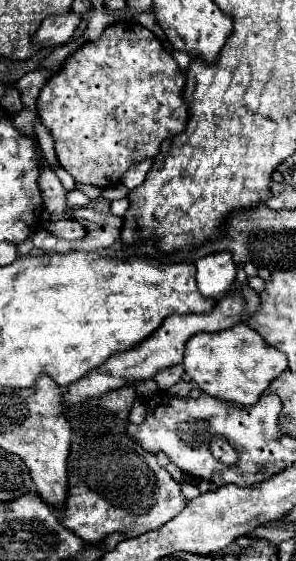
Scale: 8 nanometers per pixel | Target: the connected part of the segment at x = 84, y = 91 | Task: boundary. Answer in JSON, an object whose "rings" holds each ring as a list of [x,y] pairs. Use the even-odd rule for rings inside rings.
{"rings":[[[119,20],[111,24],[97,42],[83,44],[67,58],[59,74],[55,74],[37,98],[37,114],[55,138],[59,164],[79,184],[113,186],[135,158],[153,158],[159,154],[163,140],[183,132],[187,126],[187,104],[183,102],[183,74],[177,62],[163,50],[163,44],[137,24],[135,20]]]}

